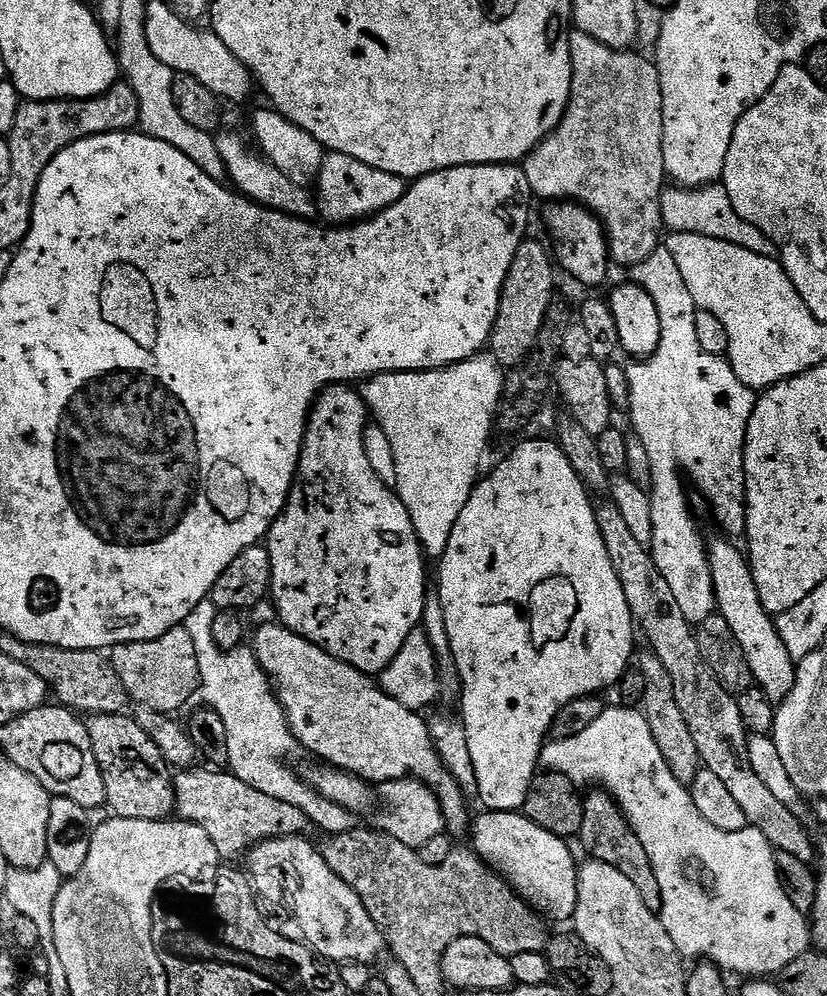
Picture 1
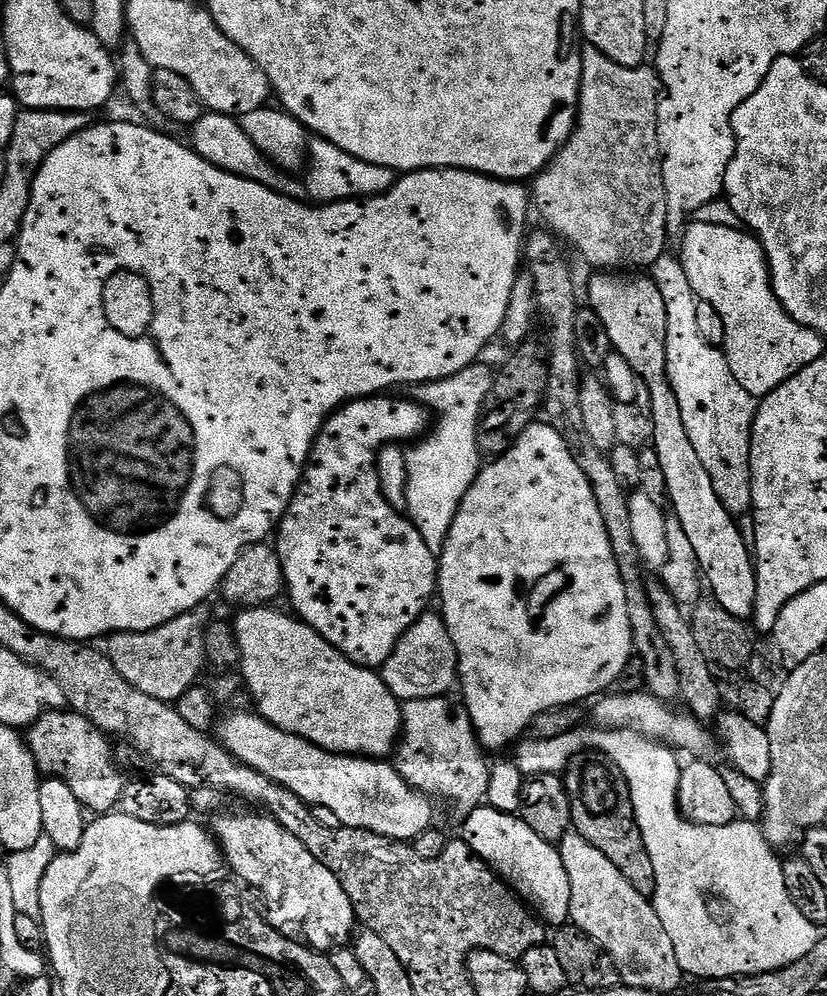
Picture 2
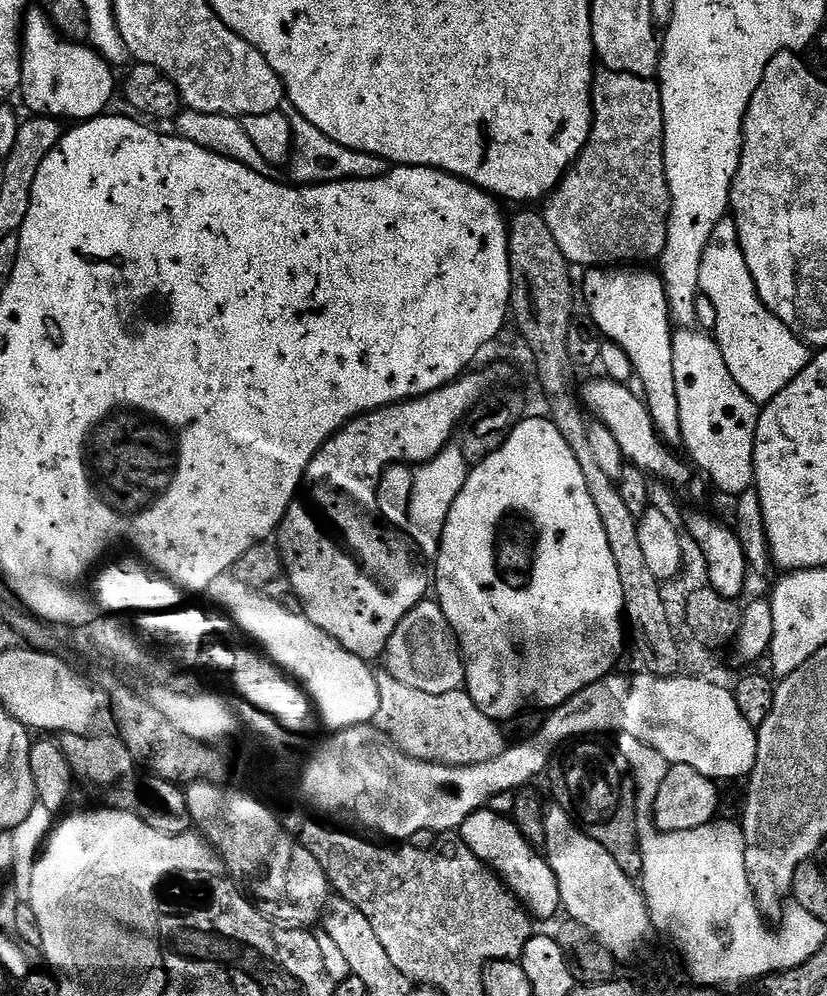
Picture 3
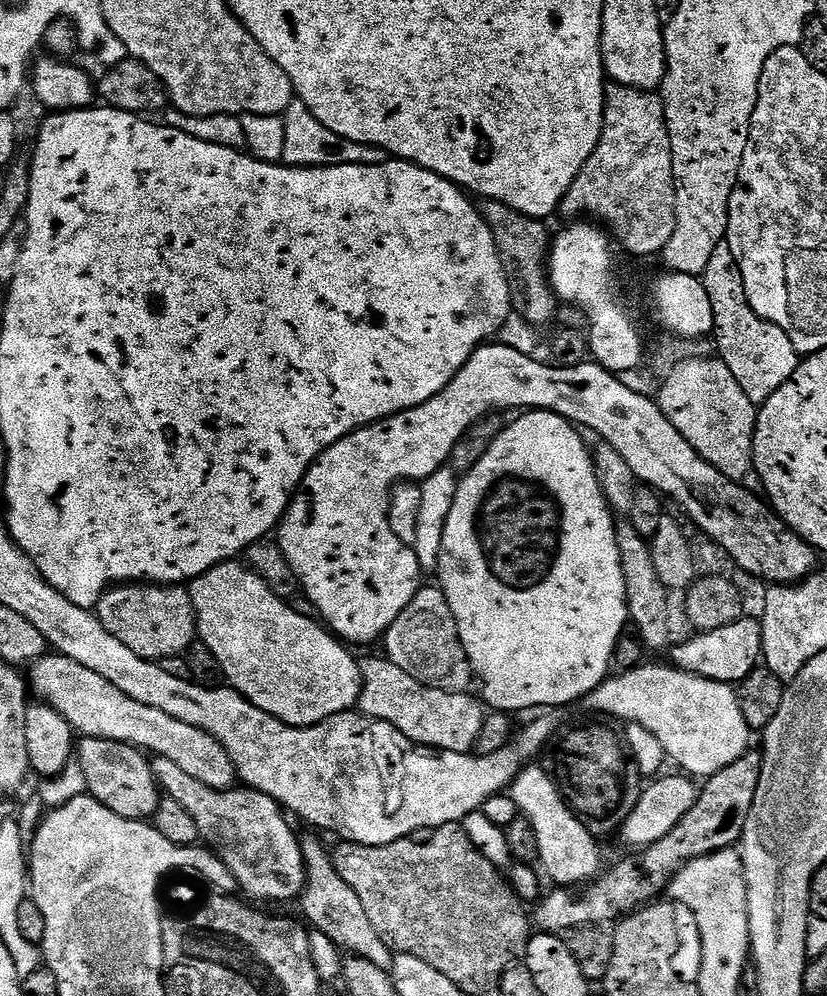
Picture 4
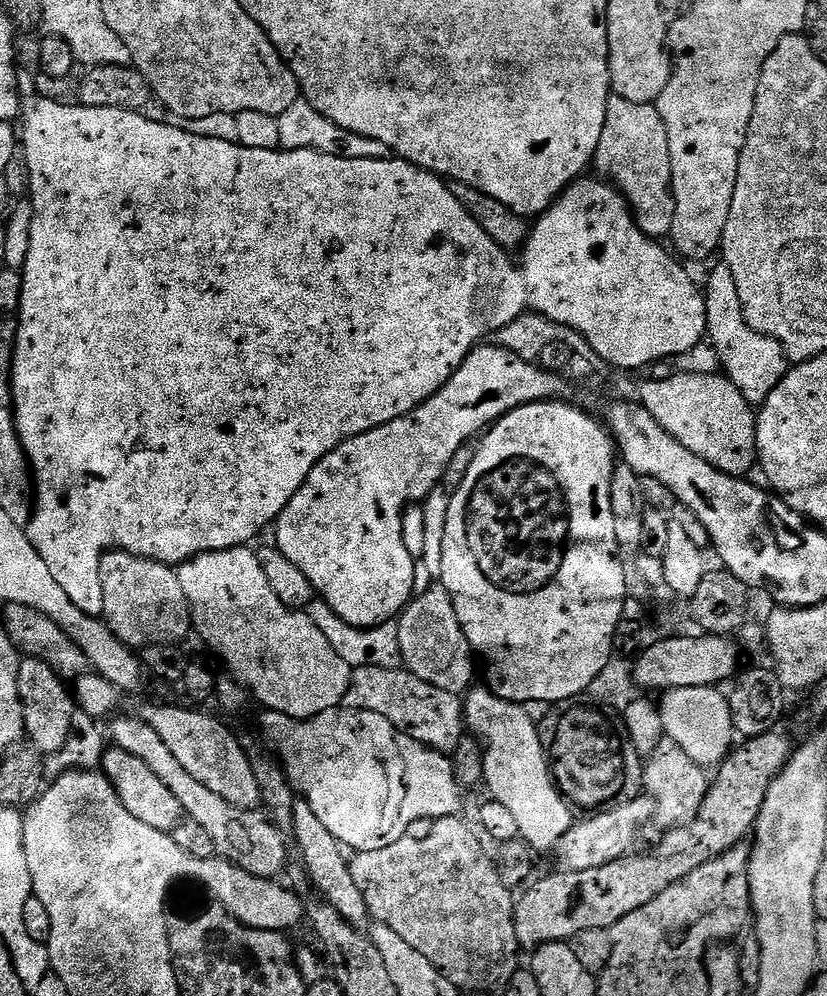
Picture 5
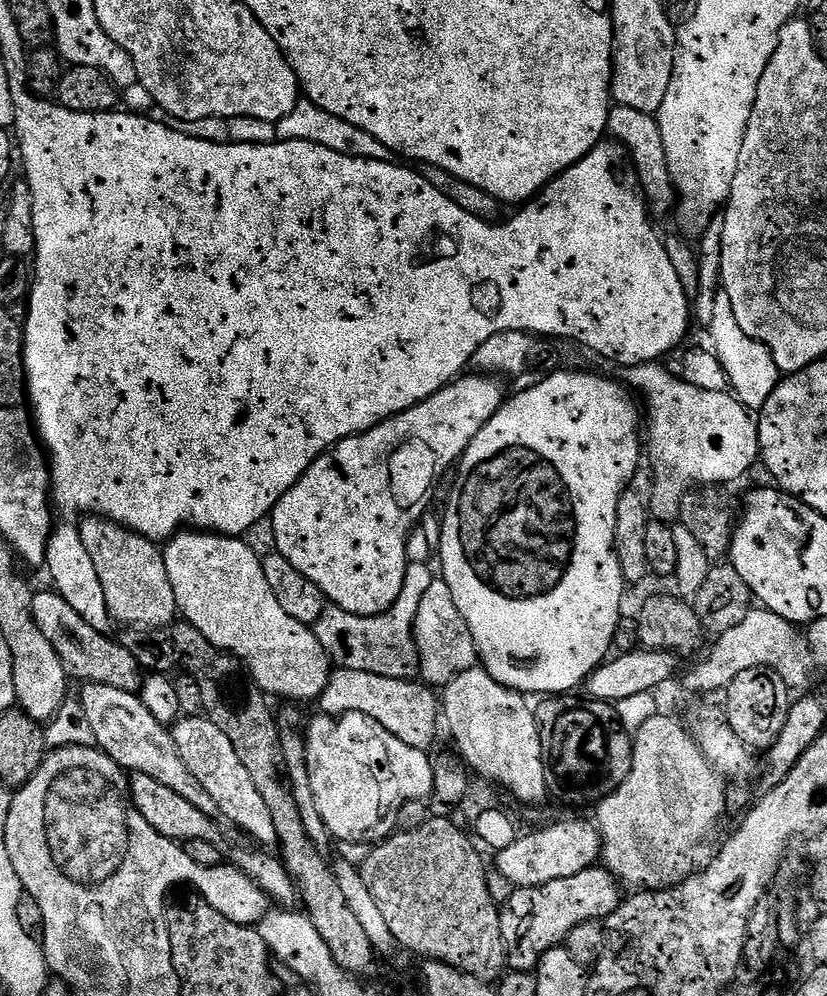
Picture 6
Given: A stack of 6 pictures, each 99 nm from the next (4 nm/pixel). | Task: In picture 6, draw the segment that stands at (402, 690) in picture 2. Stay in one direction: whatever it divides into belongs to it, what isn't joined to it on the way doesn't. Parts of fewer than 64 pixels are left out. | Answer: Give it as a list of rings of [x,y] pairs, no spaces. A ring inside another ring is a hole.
[[[433,578],[422,603],[418,606],[418,618],[414,622],[414,642],[420,663],[419,679],[429,686],[446,686],[466,670],[477,667],[476,643],[466,626],[466,618],[458,614],[454,594],[442,578]]]

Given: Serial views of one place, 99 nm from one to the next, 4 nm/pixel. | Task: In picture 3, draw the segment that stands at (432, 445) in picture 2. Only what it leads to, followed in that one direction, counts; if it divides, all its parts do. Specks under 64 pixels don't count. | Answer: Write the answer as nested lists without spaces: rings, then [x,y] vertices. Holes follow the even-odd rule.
[[[459,446],[443,448],[433,460],[426,460],[415,469],[406,532],[415,551],[425,561],[434,562],[438,558],[442,546],[442,530],[446,530],[446,518],[450,518],[450,506],[454,506],[454,498],[462,494],[462,486],[466,486],[469,471],[470,466]]]

